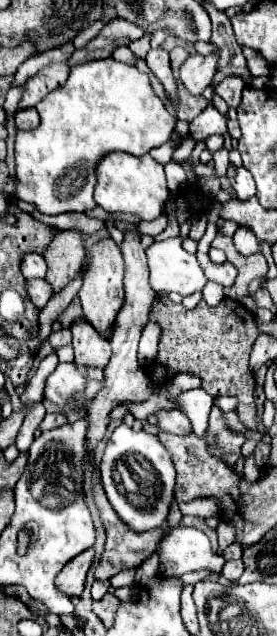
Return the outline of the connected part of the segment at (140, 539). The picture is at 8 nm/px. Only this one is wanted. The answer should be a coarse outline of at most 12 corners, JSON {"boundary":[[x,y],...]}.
{"boundary":[[101,485],[95,489],[107,531],[95,571],[111,579],[157,549],[163,529],[135,533],[117,517]]}

